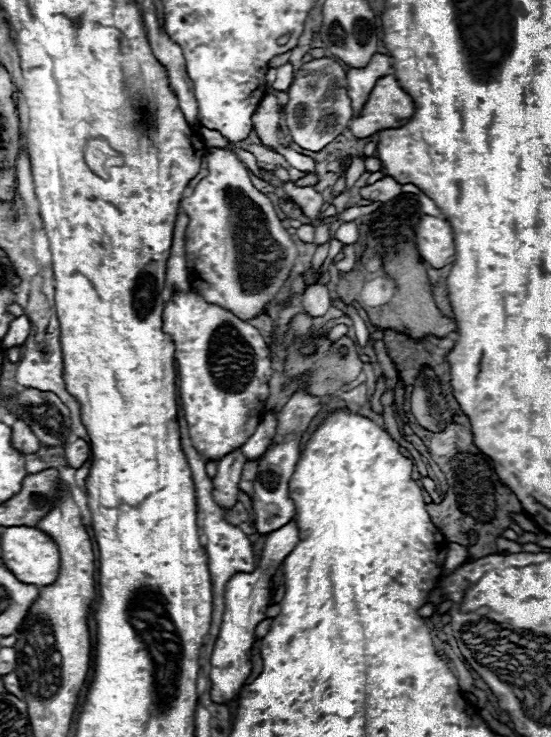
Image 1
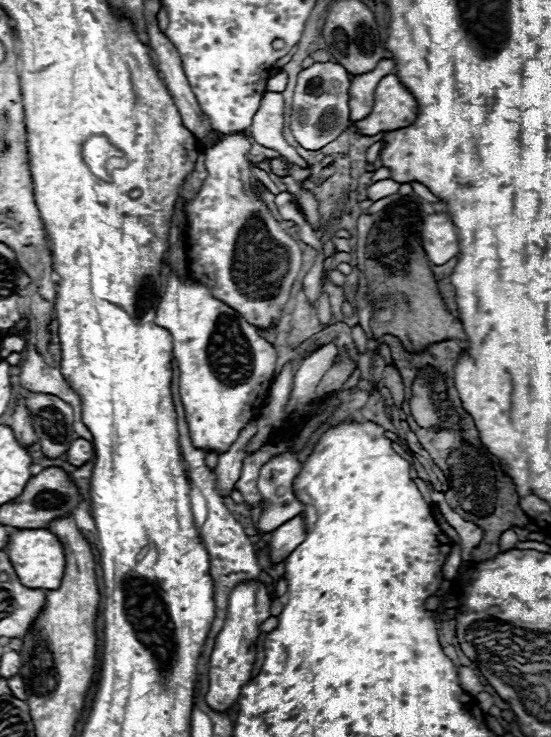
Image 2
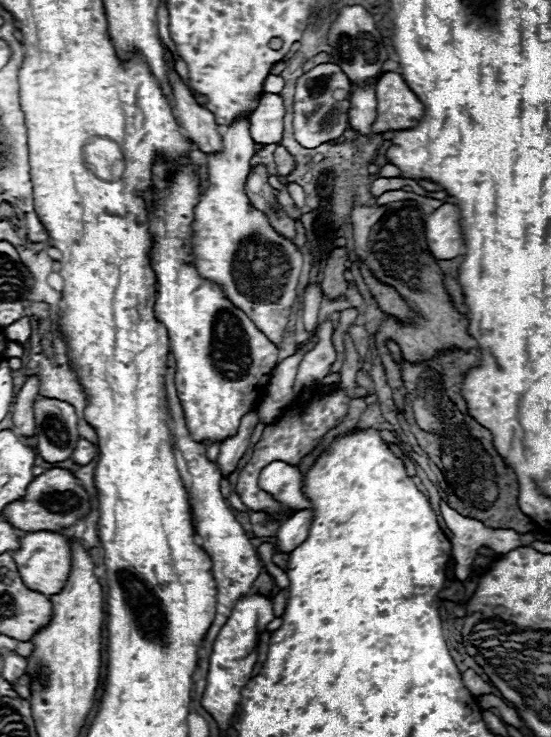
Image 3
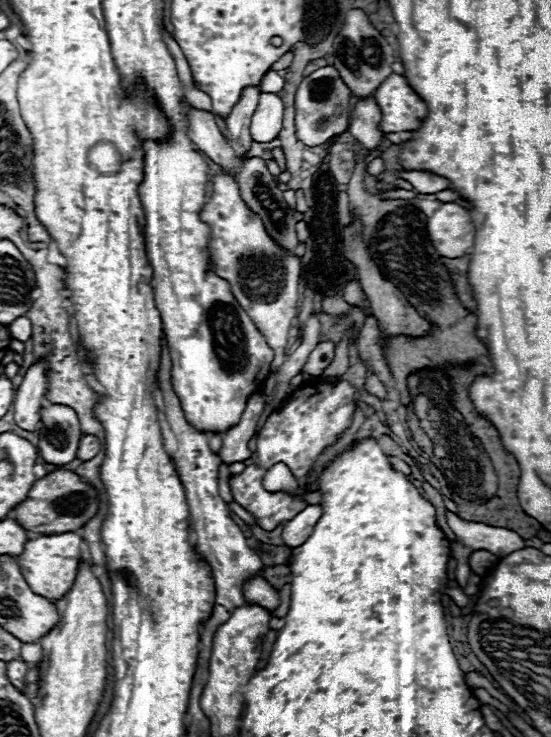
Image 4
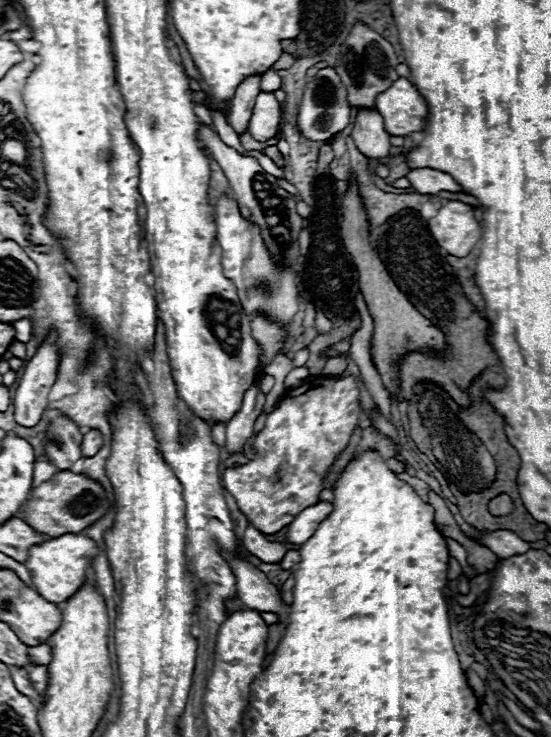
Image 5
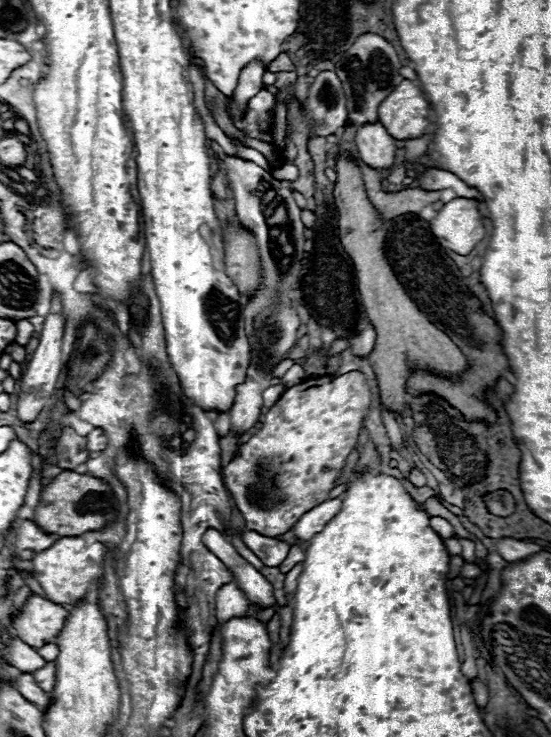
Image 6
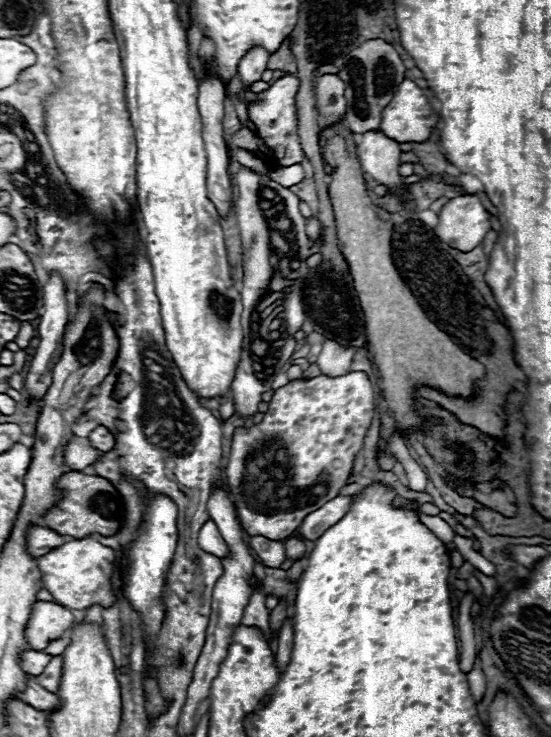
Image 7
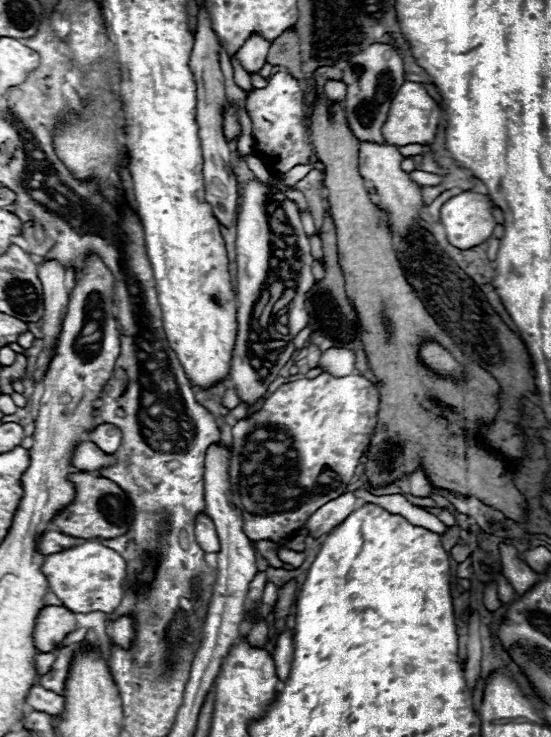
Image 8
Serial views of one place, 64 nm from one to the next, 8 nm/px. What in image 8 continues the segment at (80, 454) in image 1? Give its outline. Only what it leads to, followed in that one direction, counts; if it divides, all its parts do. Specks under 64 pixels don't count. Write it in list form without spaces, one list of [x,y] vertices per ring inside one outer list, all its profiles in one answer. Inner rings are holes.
[[[100,424],[94,428],[94,432],[90,434],[90,440],[106,454],[112,454],[118,450],[120,446],[120,432],[118,428],[110,426],[110,424]]]

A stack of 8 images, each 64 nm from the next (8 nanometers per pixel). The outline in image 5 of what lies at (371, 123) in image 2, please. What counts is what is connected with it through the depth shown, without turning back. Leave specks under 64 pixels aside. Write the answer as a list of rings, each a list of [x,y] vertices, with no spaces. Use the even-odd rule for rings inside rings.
[[[398,78],[388,90],[376,96],[376,108],[382,112],[384,130],[392,136],[420,132],[426,126],[428,106],[408,78]]]

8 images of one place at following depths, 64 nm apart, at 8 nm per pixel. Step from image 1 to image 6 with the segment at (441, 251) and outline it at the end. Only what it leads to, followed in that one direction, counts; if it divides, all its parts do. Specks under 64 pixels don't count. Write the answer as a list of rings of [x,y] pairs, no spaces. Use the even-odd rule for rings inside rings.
[[[454,198],[438,210],[438,216],[430,222],[430,230],[444,248],[466,256],[486,234],[480,218],[474,200]]]

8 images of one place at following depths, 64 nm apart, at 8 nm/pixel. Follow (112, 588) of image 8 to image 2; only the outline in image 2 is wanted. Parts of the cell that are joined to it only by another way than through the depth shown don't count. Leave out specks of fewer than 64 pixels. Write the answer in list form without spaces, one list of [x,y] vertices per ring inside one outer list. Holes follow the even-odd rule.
[[[16,528],[10,532],[8,536],[8,544],[6,544],[6,554],[8,560],[16,572],[16,576],[20,578],[20,582],[28,588],[44,588],[44,590],[54,590],[60,586],[62,574],[64,574],[64,550],[60,540],[42,528],[36,530],[28,530],[28,528]]]

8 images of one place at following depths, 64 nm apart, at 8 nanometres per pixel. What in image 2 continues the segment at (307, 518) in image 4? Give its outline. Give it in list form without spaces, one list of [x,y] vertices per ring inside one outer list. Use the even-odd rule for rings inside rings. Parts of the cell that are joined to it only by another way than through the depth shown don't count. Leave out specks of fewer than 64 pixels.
[[[294,516],[292,520],[288,520],[286,524],[282,524],[280,528],[276,528],[270,534],[270,542],[268,542],[268,558],[272,564],[282,562],[298,544],[302,544],[302,540],[306,538],[306,532],[302,528],[302,516]]]

